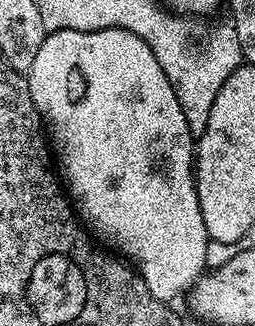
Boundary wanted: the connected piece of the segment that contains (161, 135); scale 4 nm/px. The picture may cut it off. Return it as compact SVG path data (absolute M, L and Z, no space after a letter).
M58 29L55 33L48 33L47 38L41 43L41 51L37 51L37 59L33 59L33 67L26 74L26 79L29 83L29 91L33 95L33 103L40 117L43 118L43 124L49 134L49 145L53 150L54 160L61 170L62 184L77 210L80 222L86 226L90 236L96 242L102 243L120 258L137 266L137 272L142 277L145 287L149 287L154 297L168 303L174 302L174 297L182 298L195 284L195 280L202 277L208 268L209 238L201 215L199 196L195 190L193 138L189 131L189 123L185 119L185 111L181 103L177 103L177 95L169 79L165 79L165 71L161 71L161 63L157 63L157 55L153 55L153 51L149 51L145 42L137 39L137 35L124 29L98 29L97 31Z

